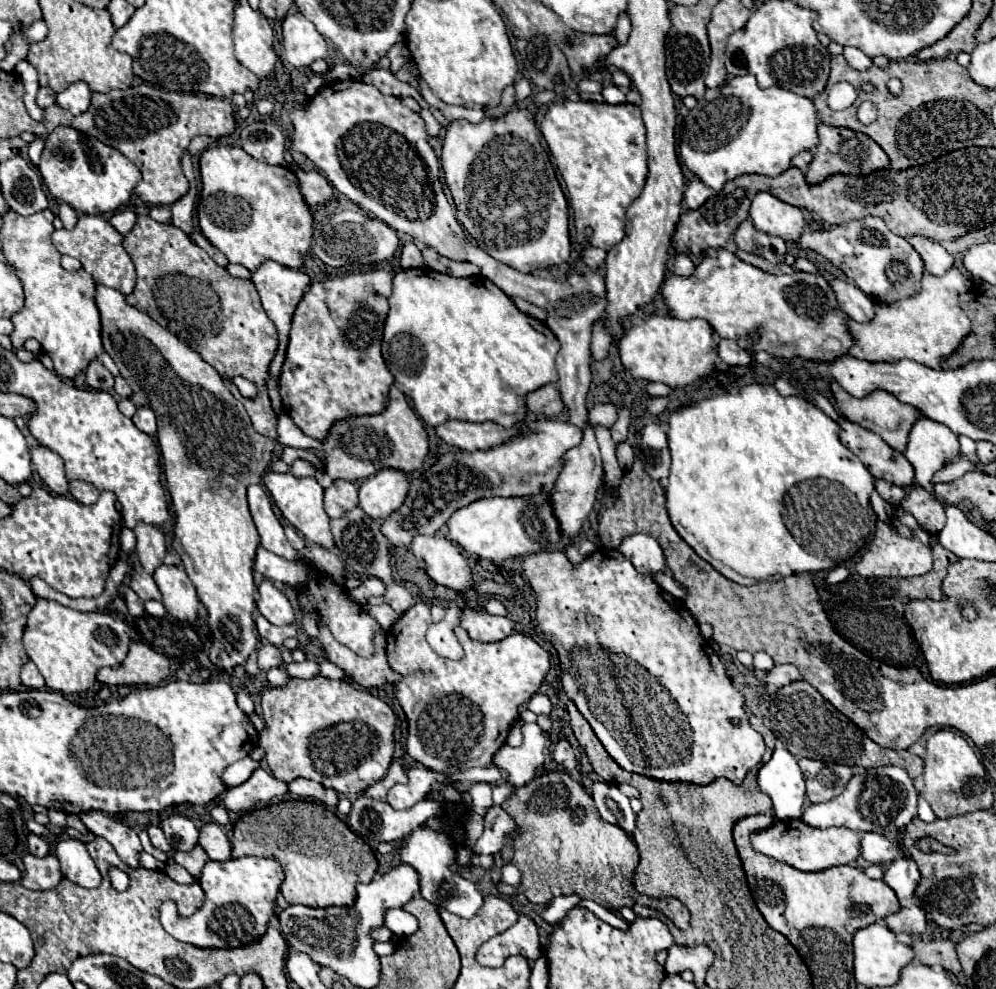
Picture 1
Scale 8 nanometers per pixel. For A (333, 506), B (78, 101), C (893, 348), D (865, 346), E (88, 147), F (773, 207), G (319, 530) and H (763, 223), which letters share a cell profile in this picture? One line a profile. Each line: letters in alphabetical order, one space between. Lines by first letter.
A
B
C D
E
F H
G

